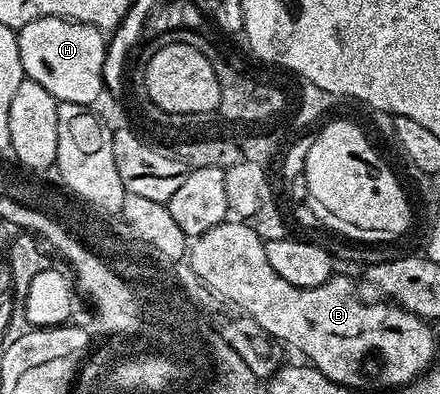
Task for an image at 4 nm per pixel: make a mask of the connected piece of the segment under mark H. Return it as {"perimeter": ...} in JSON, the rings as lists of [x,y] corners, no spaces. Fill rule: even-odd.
{"perimeter":[[[45,16],[17,29],[16,35],[25,79],[44,86],[55,100],[90,106],[98,95],[103,95],[102,67],[108,43],[103,29],[59,16]]]}

